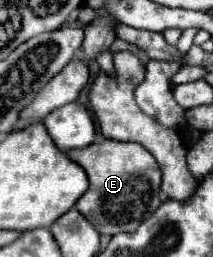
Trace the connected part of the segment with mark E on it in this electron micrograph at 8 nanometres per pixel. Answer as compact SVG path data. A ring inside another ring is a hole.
M104 139L102 143L92 143L84 149L68 151L68 157L84 167L90 179L90 187L78 199L76 209L98 229L98 233L116 235L122 231L134 231L160 207L160 165L140 143Z

